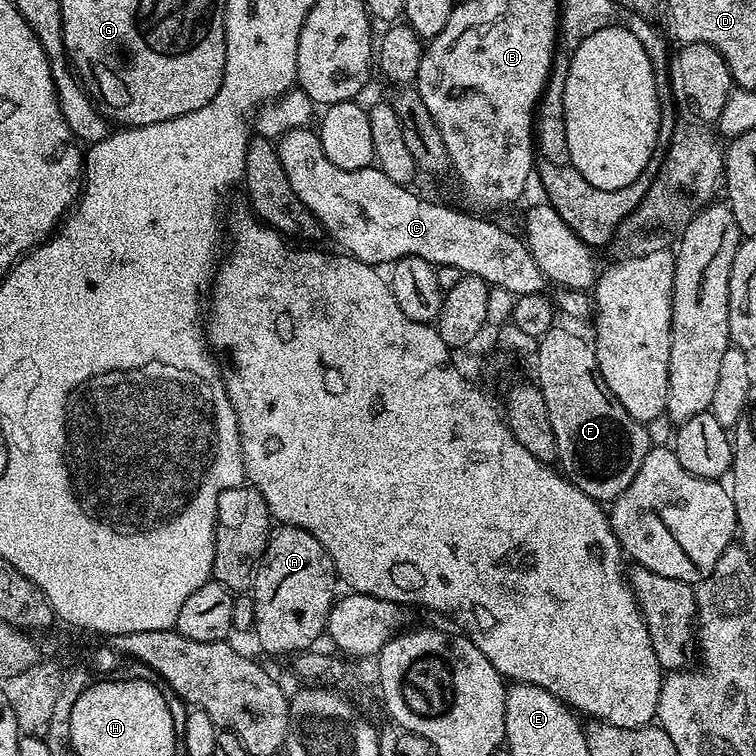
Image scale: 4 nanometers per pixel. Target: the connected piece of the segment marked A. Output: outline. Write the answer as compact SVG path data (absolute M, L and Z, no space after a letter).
M289 524L273 527L250 585L257 642L276 656L309 651L315 645L312 643L325 635L328 615L338 599L336 584L338 577L334 562L314 534Z

